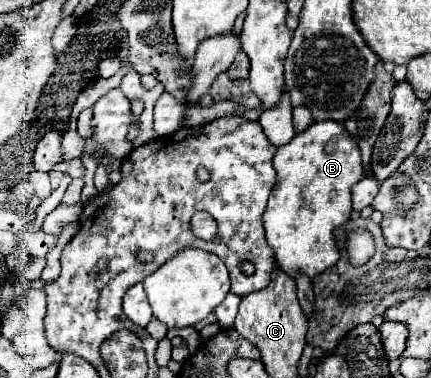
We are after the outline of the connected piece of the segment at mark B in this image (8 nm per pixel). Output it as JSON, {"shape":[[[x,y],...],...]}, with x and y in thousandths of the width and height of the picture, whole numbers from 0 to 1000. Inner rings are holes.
{"shape":[[[729,320],[715,347],[701,347],[682,357],[682,368],[664,384],[654,384],[636,410],[636,447],[640,447],[640,489],[631,500],[631,516],[622,526],[622,548],[608,569],[617,638],[626,659],[636,664],[636,685],[650,701],[650,712],[664,717],[677,738],[705,717],[705,728],[719,733],[719,743],[742,728],[742,717],[756,717],[789,685],[789,659],[780,648],[775,606],[794,601],[817,563],[817,495],[845,474],[845,442],[835,421],[835,394],[826,389],[826,373],[807,357],[794,325],[770,320]]]}

